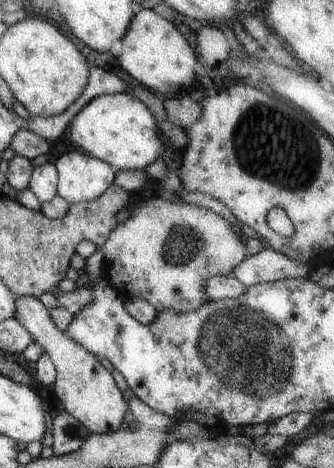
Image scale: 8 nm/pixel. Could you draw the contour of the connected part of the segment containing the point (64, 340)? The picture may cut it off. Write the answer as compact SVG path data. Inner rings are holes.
M15 296L15 320L31 334L33 342L39 343L44 353L49 356L55 368L53 394L62 404L63 410L76 418L90 434L109 434L115 432L127 412L128 401L123 399L111 374L97 361L97 357L79 346L75 340L63 336L47 312L47 308L38 298Z

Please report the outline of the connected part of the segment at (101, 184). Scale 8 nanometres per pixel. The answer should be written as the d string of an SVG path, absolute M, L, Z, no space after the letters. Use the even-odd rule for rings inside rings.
M67 150L55 160L57 171L56 195L60 196L68 205L85 202L99 196L113 182L116 169L98 158L89 156L82 150Z

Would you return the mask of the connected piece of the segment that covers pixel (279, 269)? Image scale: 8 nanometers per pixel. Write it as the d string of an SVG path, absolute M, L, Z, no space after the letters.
M266 247L255 254L247 255L229 272L229 276L247 287L285 278L306 278L307 267L308 264L295 262L285 254Z

